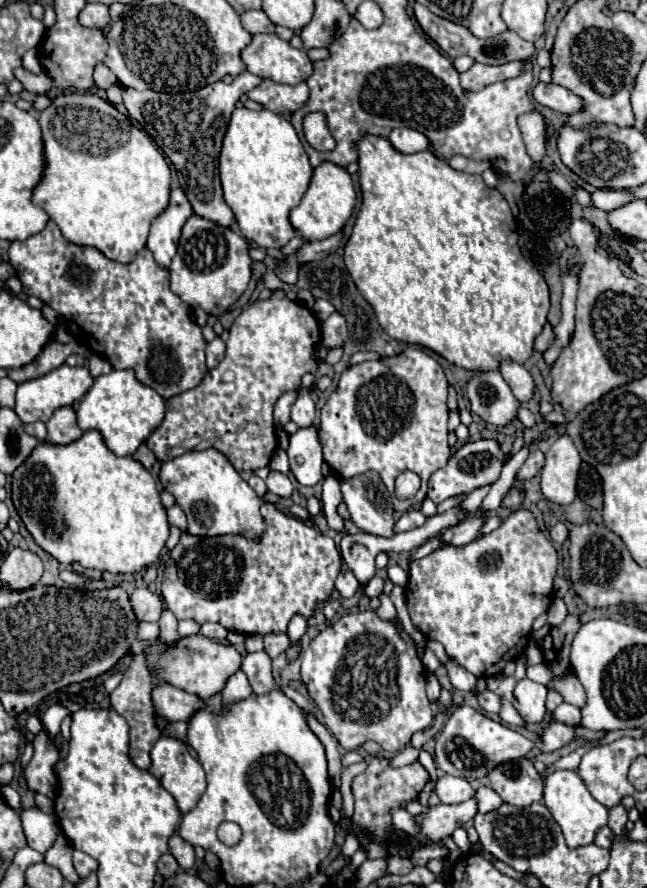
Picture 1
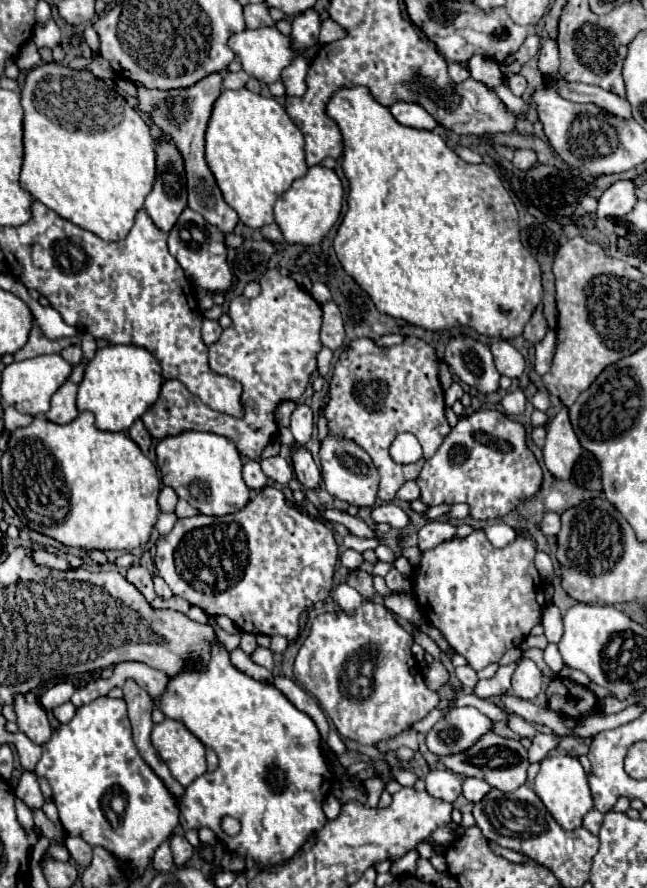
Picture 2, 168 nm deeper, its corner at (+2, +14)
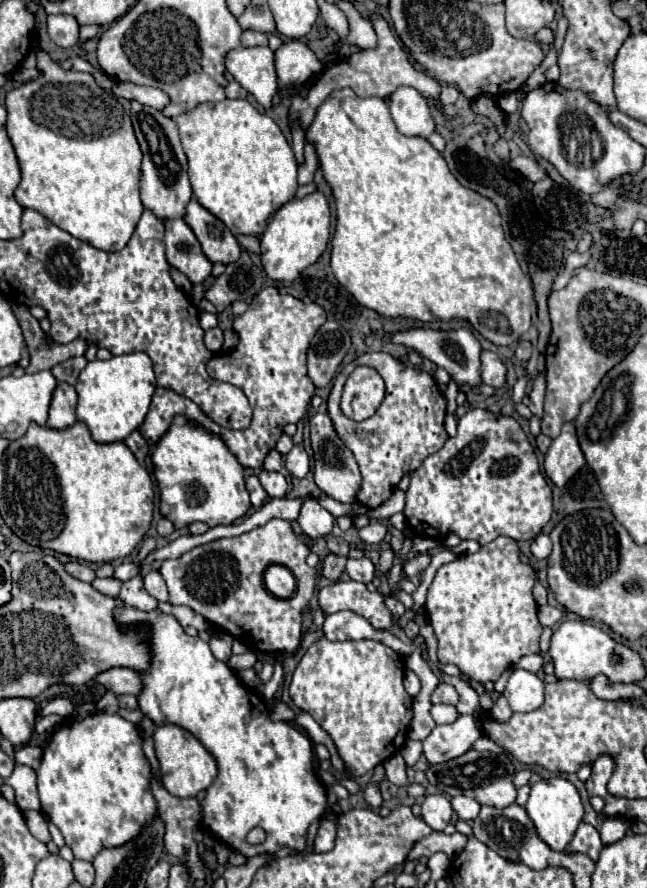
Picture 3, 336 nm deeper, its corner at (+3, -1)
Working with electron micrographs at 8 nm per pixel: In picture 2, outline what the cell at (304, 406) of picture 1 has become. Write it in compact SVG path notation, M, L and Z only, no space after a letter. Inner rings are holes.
M298 403L294 413L292 413L292 425L290 425L290 431L294 435L294 439L300 443L300 445L306 445L310 435L312 435L312 409L310 405L306 403Z

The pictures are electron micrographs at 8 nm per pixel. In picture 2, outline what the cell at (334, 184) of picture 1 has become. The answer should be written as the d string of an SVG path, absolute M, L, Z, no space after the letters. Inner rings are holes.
M314 165L302 179L296 179L292 187L276 201L274 217L278 227L284 233L286 243L314 245L320 243L322 237L332 229L338 221L344 201L344 187L334 169L326 169L324 165Z

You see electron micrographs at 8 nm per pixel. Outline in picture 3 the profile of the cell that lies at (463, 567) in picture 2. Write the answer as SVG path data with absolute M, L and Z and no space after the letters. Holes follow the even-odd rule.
M505 536L495 538L475 554L443 564L429 586L425 604L439 644L439 662L455 664L469 678L483 684L487 680L495 682L519 658L539 652L543 626L537 620L537 604L531 596L535 580L535 570L521 562L517 542Z

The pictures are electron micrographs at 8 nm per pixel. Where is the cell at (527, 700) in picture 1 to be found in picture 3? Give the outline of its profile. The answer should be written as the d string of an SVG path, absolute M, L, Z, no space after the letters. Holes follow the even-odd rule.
M513 670L503 696L507 698L513 712L533 712L543 704L543 680L539 680L533 672Z

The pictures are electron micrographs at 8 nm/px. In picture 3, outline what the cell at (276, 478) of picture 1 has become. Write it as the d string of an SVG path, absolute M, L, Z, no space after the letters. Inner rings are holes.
M261 470L259 472L259 482L261 486L267 490L267 494L271 498L283 498L287 492L287 480L281 472L269 472L269 470Z

